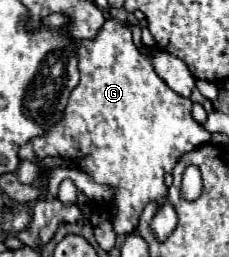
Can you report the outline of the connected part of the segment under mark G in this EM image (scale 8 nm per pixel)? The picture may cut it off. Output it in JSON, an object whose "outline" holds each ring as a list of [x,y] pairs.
{"outline":[[[107,18],[93,40],[75,40],[75,46],[79,46],[81,82],[71,92],[63,118],[55,122],[55,126],[51,126],[45,136],[33,138],[31,142],[23,144],[19,148],[19,160],[41,162],[45,158],[61,158],[85,172],[93,182],[109,186],[113,190],[111,206],[115,208],[111,218],[113,232],[117,236],[129,234],[131,230],[135,230],[143,208],[151,200],[163,202],[167,192],[163,176],[173,170],[183,154],[195,150],[201,144],[207,144],[211,140],[211,134],[191,118],[191,100],[175,94],[155,74],[149,58],[135,48],[131,30],[121,22]]]}

